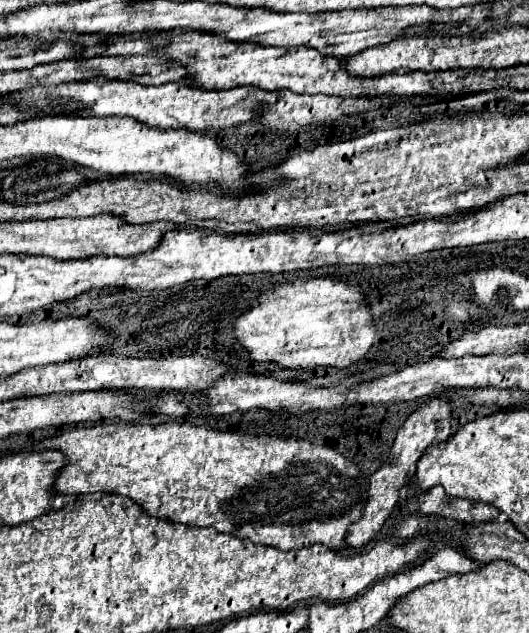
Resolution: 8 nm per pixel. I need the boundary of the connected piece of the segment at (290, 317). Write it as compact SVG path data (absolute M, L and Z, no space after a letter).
M333 277L295 279L293 283L275 285L267 291L261 291L257 297L257 305L239 315L233 323L233 329L235 339L247 349L251 361L275 363L281 369L311 369L311 371L315 371L317 367L345 369L361 361L375 343L373 317L367 309L365 295L357 287Z

